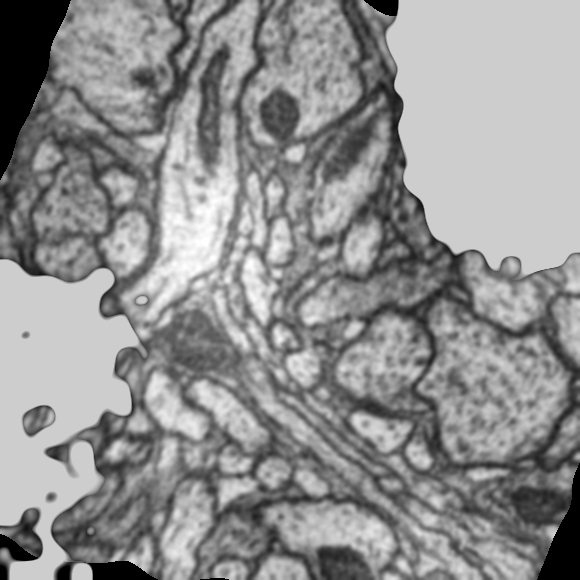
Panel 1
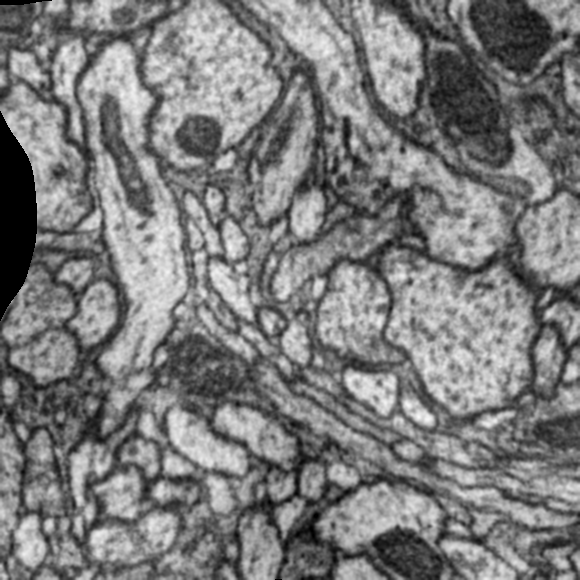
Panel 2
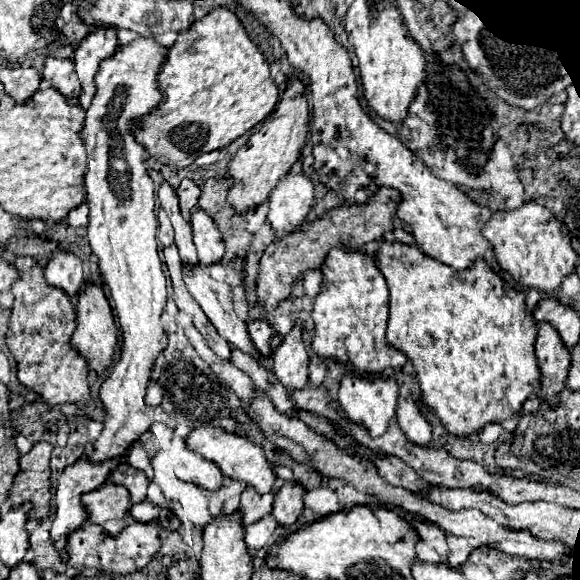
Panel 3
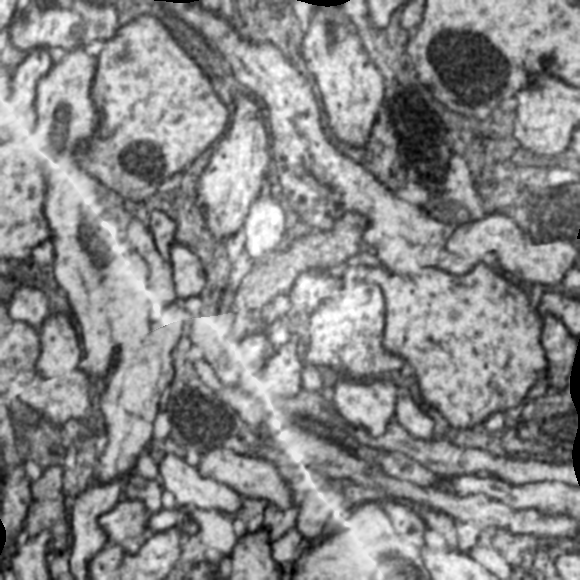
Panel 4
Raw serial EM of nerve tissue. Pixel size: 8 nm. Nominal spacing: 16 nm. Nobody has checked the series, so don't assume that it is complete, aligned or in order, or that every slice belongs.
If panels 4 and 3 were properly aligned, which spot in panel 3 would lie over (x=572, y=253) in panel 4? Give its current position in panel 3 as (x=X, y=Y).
(x=572, y=257)

